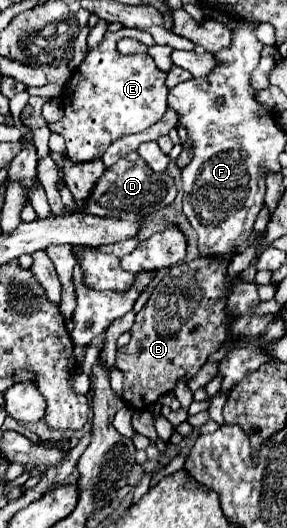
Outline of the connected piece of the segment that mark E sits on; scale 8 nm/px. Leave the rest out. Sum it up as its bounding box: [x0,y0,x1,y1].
[49,29,169,161]

